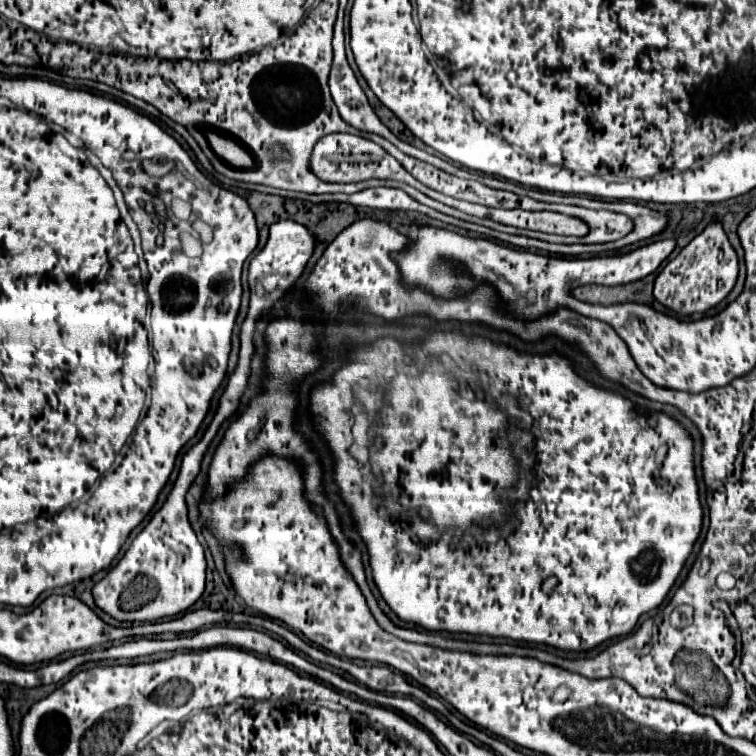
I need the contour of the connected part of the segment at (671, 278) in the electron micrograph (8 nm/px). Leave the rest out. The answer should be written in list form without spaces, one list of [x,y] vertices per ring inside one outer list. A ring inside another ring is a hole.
[[[711,222],[682,252],[666,264],[654,282],[654,298],[678,314],[706,312],[724,300],[738,278],[738,258],[720,222]]]

